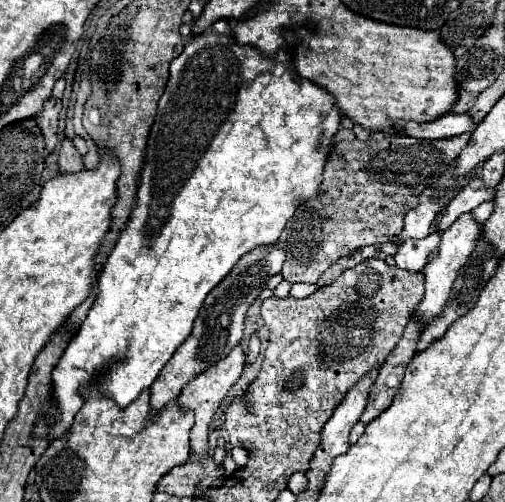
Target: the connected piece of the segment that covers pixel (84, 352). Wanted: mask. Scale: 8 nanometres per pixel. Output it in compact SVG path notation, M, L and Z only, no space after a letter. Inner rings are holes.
M216 20L210 28L206 28L200 34L190 34L184 52L170 64L170 80L166 84L166 90L158 102L158 114L156 120L152 124L150 136L148 136L148 146L146 146L146 156L144 156L144 166L142 172L144 176L140 176L140 186L138 186L138 196L136 196L136 206L132 210L132 216L126 224L126 228L122 230L114 250L110 252L104 270L98 278L98 294L96 300L86 316L86 320L80 324L78 332L72 336L70 344L66 346L58 366L52 372L52 392L50 392L50 406L54 408L54 416L40 416L34 424L34 438L46 438L48 442L62 438L62 434L70 428L76 412L82 408L84 404L84 396L80 392L82 386L86 384L96 384L98 390L116 400L116 404L120 408L126 408L130 402L134 402L142 390L150 388L150 384L156 380L156 376L160 374L160 370L164 368L164 364L172 358L172 354L176 352L176 348L190 336L192 332L192 324L204 304L204 298L222 282L224 276L230 274L230 270L234 268L234 264L246 254L252 252L258 246L268 246L268 244L276 244L276 240L280 238L280 232L284 230L288 218L294 214L294 210L304 204L308 198L312 198L318 192L318 186L322 182L322 170L326 164L326 158L330 154L330 140L336 134L336 130L340 128L340 110L334 106L334 98L320 86L316 86L310 80L304 78L294 78L298 76L298 72L294 70L294 66L290 64L282 64L282 62L290 62L290 54L286 50L282 50L276 58L266 58L262 56L256 48L252 46L238 46L238 42L234 40L228 22L226 20ZM248 58L260 58L260 64L254 68L246 66Z

